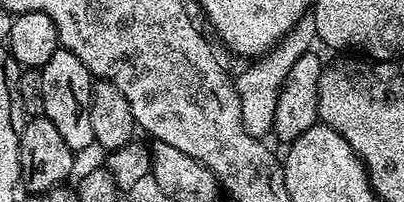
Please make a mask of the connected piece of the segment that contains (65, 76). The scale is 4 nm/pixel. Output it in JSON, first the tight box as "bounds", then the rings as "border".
{"bounds":[41,47,96,151],"border":[[[60,47],[58,51],[49,58],[41,70],[41,93],[44,95],[44,111],[42,116],[47,117],[57,127],[61,139],[69,143],[73,151],[87,149],[96,144],[90,115],[92,84],[91,72],[73,55],[68,49]]]}

